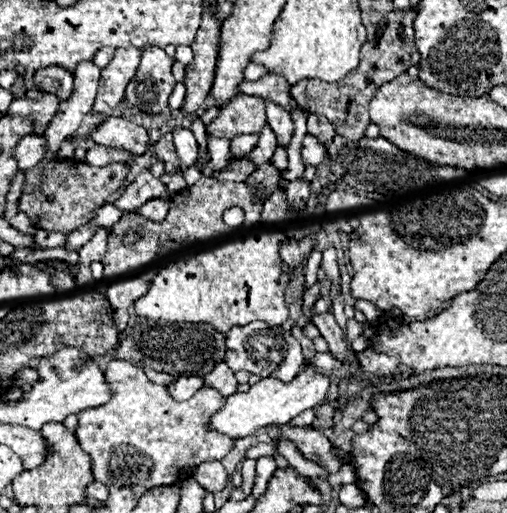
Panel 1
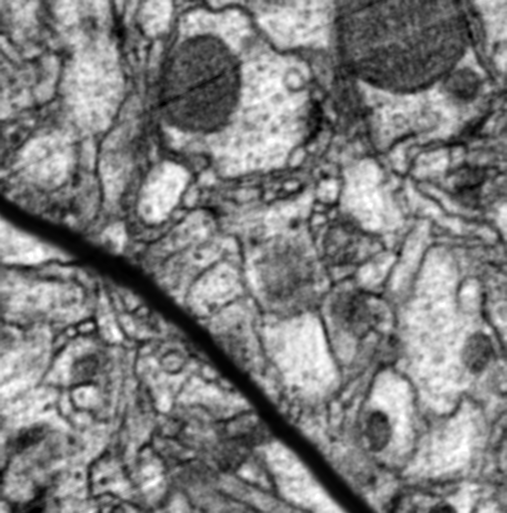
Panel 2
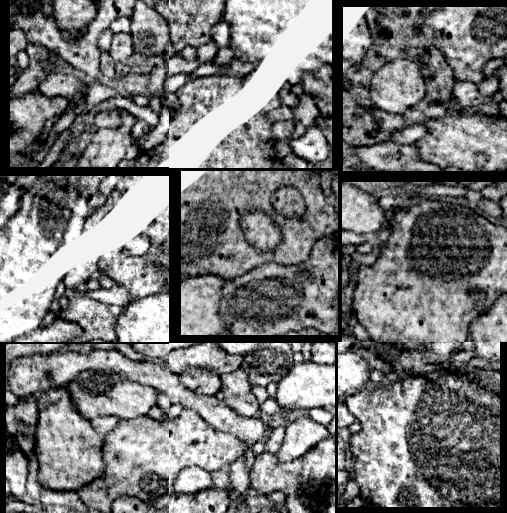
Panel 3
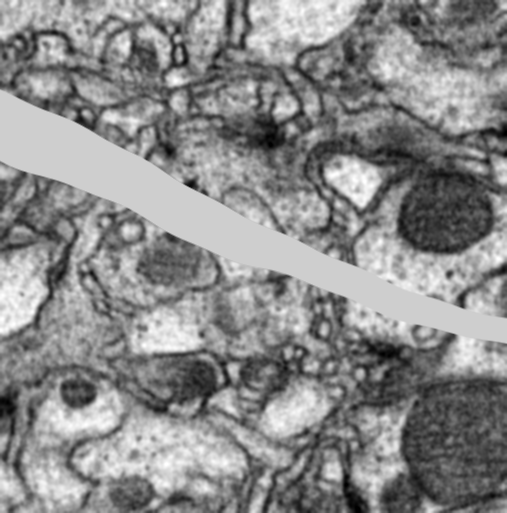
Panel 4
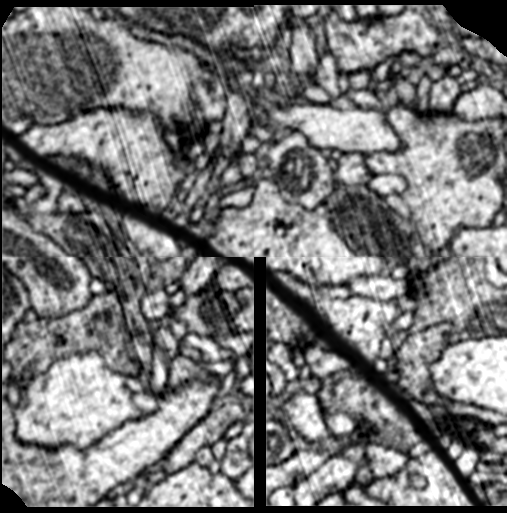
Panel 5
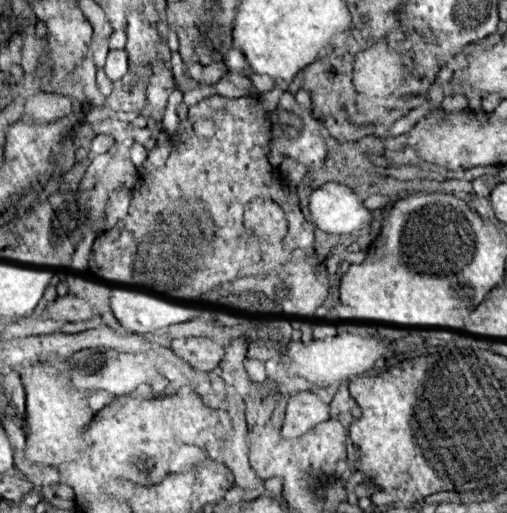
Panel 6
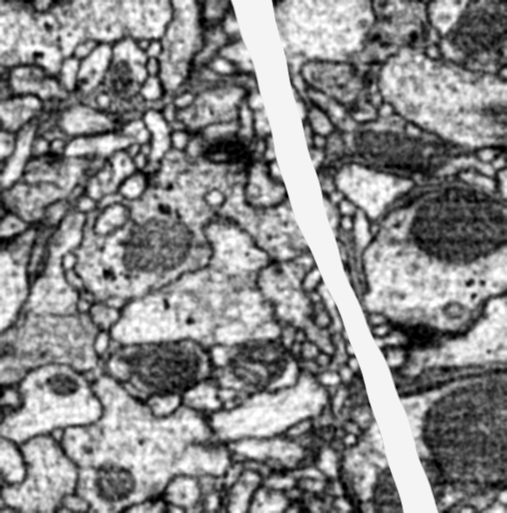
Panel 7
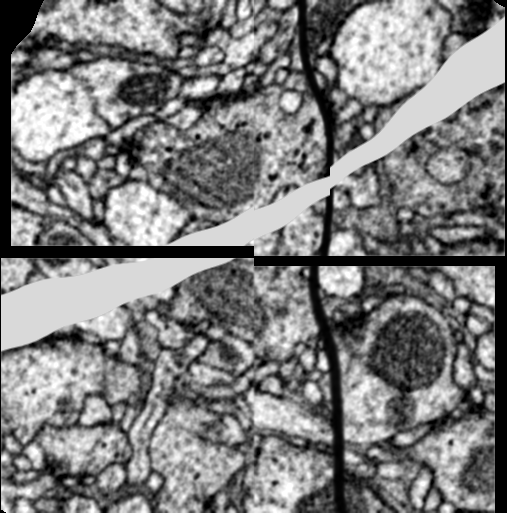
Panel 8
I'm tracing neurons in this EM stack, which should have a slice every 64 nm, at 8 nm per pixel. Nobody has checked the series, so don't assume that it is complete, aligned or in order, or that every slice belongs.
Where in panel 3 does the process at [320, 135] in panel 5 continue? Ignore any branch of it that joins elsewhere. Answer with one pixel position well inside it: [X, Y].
[309, 386]

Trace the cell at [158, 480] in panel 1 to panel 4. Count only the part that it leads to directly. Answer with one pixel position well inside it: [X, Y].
[144, 466]

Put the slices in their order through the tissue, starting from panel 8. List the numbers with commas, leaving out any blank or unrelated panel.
8, 6, 3, 2, 4, 7, 1, 5

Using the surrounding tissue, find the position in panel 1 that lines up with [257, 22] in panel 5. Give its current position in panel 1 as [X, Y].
[382, 453]

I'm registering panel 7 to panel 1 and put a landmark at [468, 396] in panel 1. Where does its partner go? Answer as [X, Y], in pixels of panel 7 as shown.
[492, 402]

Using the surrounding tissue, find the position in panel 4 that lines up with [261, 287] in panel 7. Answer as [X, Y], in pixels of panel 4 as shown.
[265, 304]

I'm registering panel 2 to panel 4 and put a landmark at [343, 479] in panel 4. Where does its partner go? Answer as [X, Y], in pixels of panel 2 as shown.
[446, 147]

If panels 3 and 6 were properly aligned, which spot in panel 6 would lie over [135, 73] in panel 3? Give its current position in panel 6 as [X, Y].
[131, 92]

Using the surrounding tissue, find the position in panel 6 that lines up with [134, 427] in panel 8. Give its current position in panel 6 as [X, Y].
[223, 449]

